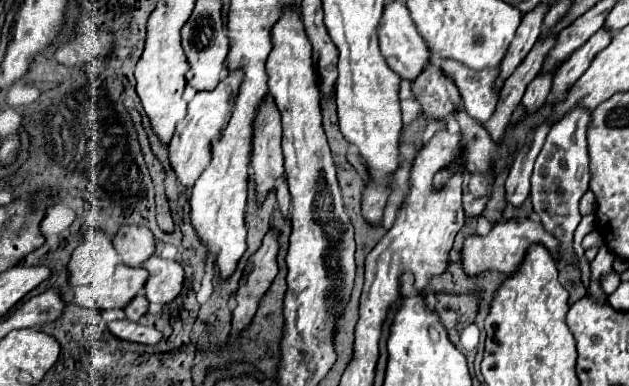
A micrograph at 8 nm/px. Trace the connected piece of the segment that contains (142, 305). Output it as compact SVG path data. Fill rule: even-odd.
M141 291L127 307L125 307L125 313L127 313L127 319L131 321L139 321L145 313L147 313L147 307L149 307L149 301L145 297L145 293Z

